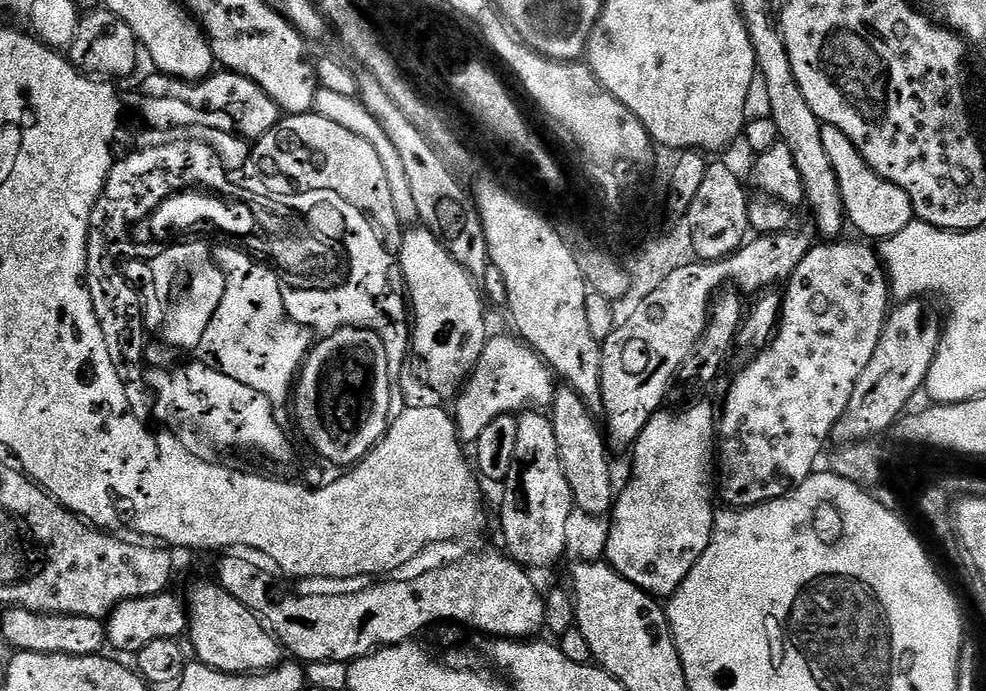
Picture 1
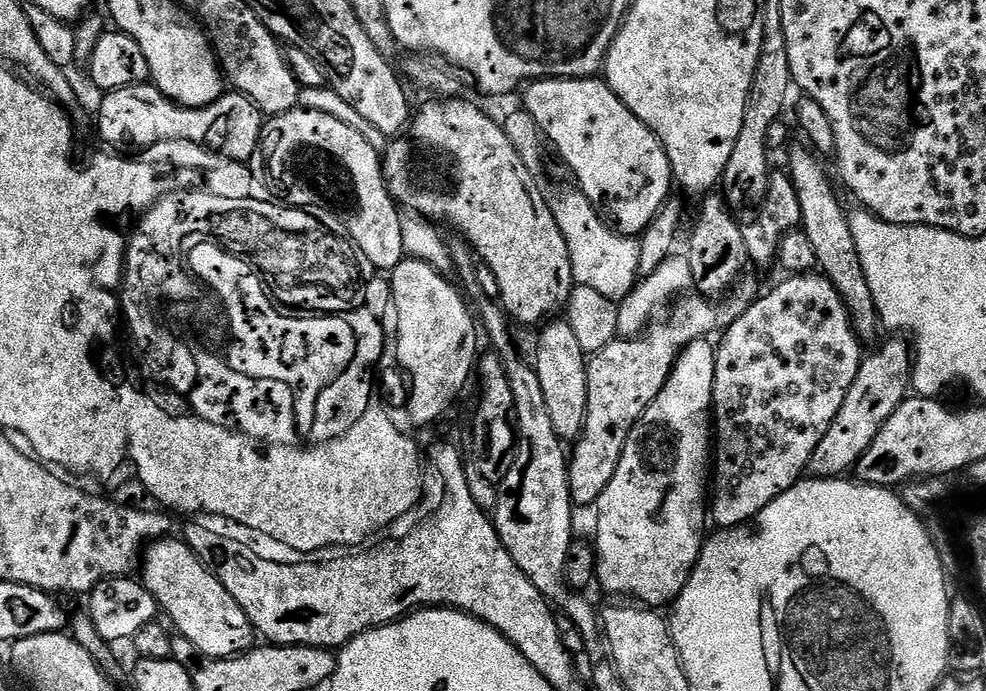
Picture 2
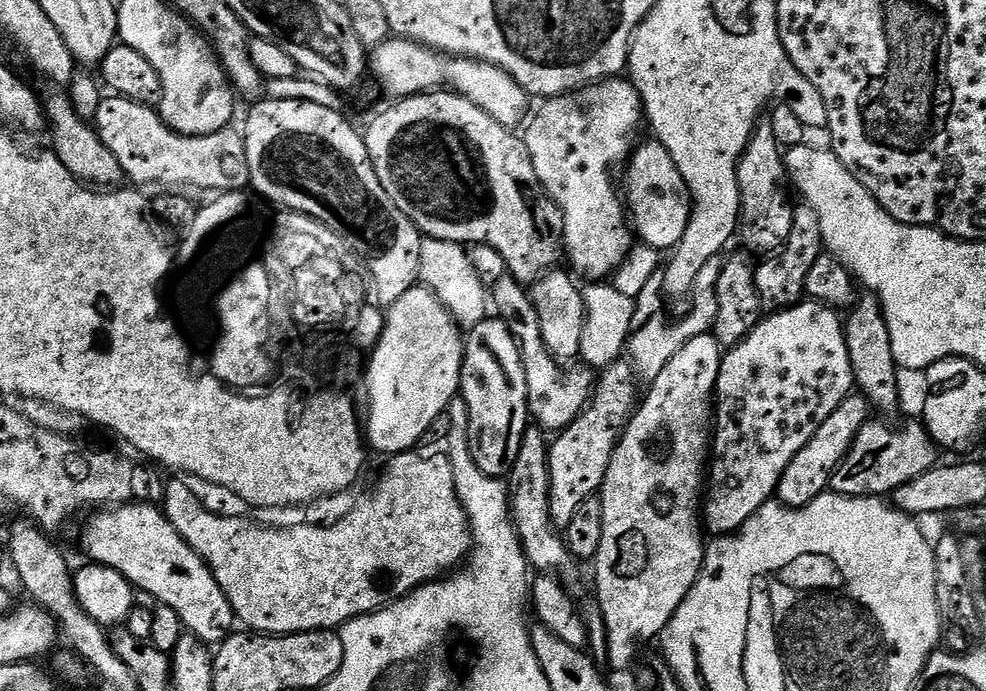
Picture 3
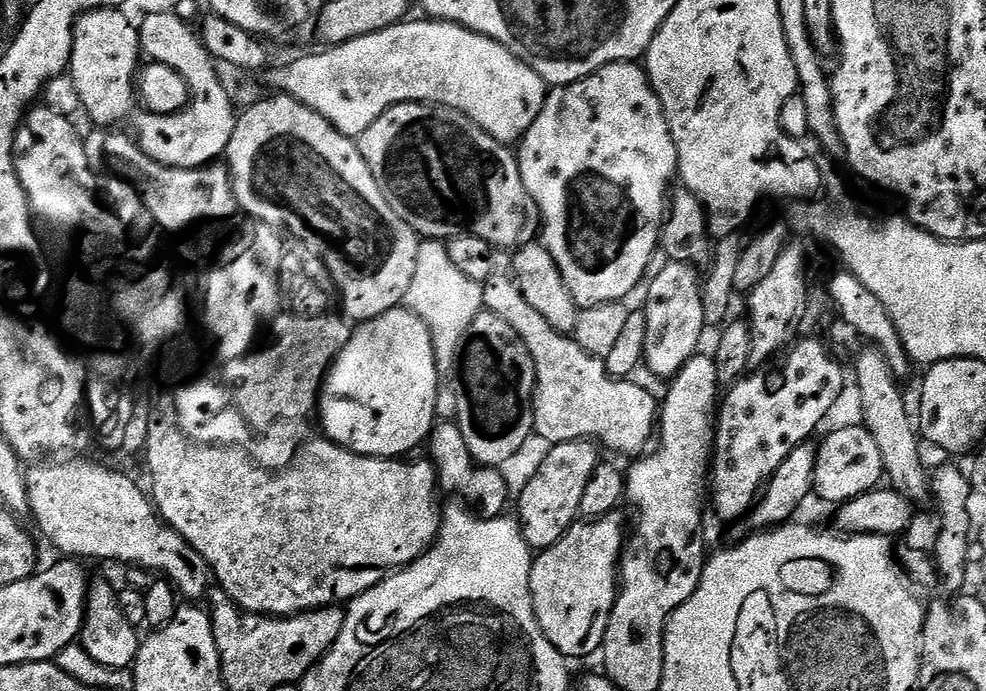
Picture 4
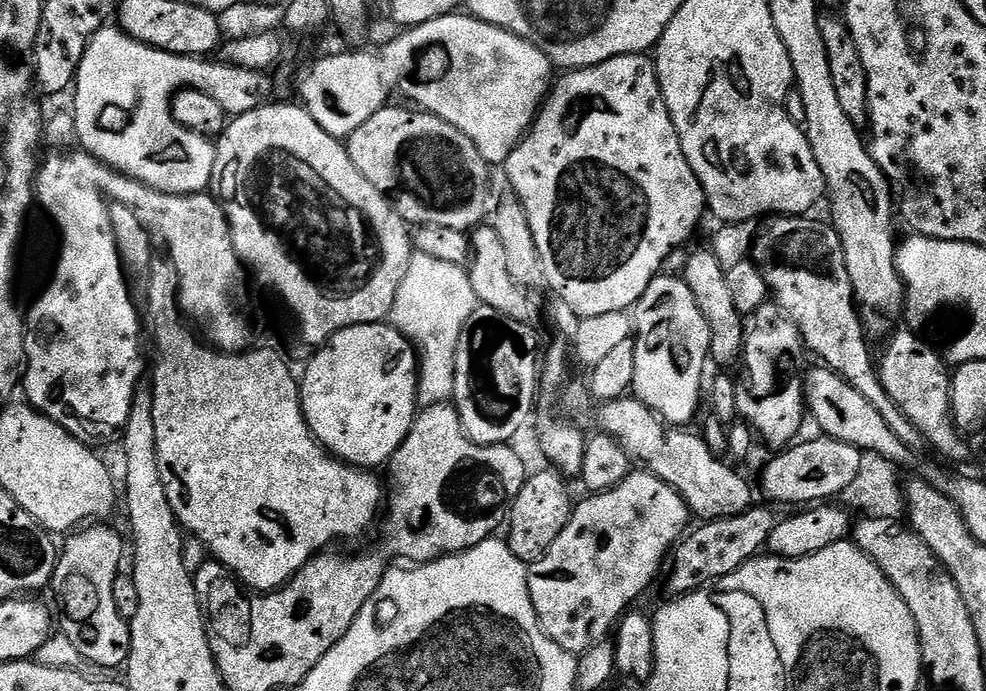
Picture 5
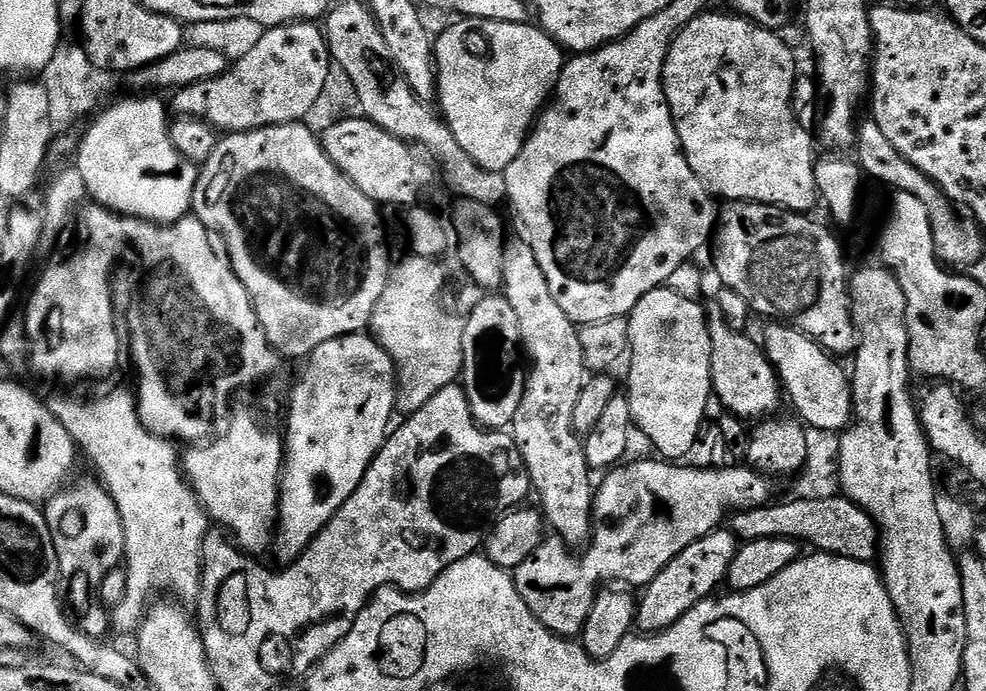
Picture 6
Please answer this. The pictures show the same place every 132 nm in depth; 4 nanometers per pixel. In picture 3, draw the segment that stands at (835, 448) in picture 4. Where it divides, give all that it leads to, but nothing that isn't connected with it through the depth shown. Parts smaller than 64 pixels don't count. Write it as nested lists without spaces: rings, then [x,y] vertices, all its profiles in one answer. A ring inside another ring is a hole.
[[[880,418],[869,419],[868,423],[862,426],[858,438],[854,438],[850,450],[844,456],[844,461],[836,467],[836,473],[832,476],[830,485],[831,491],[835,492],[836,495],[884,498],[895,492],[898,486],[902,486],[906,482],[918,478],[923,472],[929,472],[931,468],[937,467],[936,453],[938,453],[938,448],[928,435],[923,423],[917,422],[917,424],[908,424],[905,428],[896,429],[876,419]]]

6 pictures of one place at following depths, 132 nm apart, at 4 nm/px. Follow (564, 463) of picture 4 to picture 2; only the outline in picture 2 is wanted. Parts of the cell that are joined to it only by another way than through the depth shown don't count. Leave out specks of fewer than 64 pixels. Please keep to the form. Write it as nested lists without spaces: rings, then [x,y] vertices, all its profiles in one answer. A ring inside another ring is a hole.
[[[745,274],[737,280],[731,292],[719,302],[713,302],[699,294],[691,294],[692,296],[686,297],[685,300],[677,299],[671,305],[672,313],[665,320],[657,319],[648,324],[640,335],[632,339],[611,340],[602,351],[595,353],[588,360],[588,417],[579,440],[575,441],[573,448],[576,449],[573,452],[571,449],[568,462],[568,485],[573,505],[595,505],[602,490],[610,486],[610,478],[614,478],[614,470],[618,470],[618,462],[622,458],[622,450],[626,446],[628,435],[632,433],[634,426],[650,406],[650,402],[658,398],[662,386],[666,386],[681,349],[696,339],[711,337],[711,332],[719,333],[729,328],[738,318],[742,318],[742,314],[746,314],[746,310],[750,310],[750,306],[761,295],[761,292],[762,288],[756,285],[755,278],[751,274]]]

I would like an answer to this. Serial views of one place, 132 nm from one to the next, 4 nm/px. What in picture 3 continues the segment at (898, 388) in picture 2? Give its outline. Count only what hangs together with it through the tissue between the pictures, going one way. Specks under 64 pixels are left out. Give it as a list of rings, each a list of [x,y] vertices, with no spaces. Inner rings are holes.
[[[849,394],[845,400],[818,426],[818,434],[810,438],[810,442],[798,454],[794,454],[794,462],[786,468],[786,474],[780,479],[778,489],[779,503],[784,504],[787,508],[804,508],[814,498],[823,496],[829,491],[832,476],[836,473],[836,467],[844,461],[844,456],[850,450],[854,438],[862,430],[862,426],[868,423],[870,419],[870,405],[865,396],[859,394]]]

